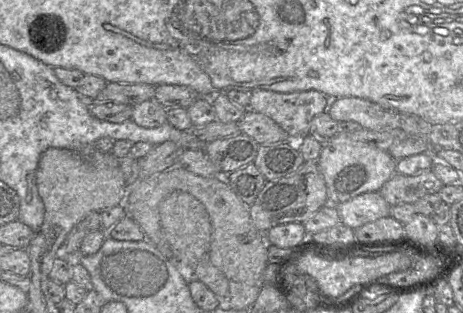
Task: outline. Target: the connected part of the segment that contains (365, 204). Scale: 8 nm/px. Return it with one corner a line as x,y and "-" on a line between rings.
376,192
357,195
336,206
341,223
357,229
360,226
389,216
390,205
383,196

